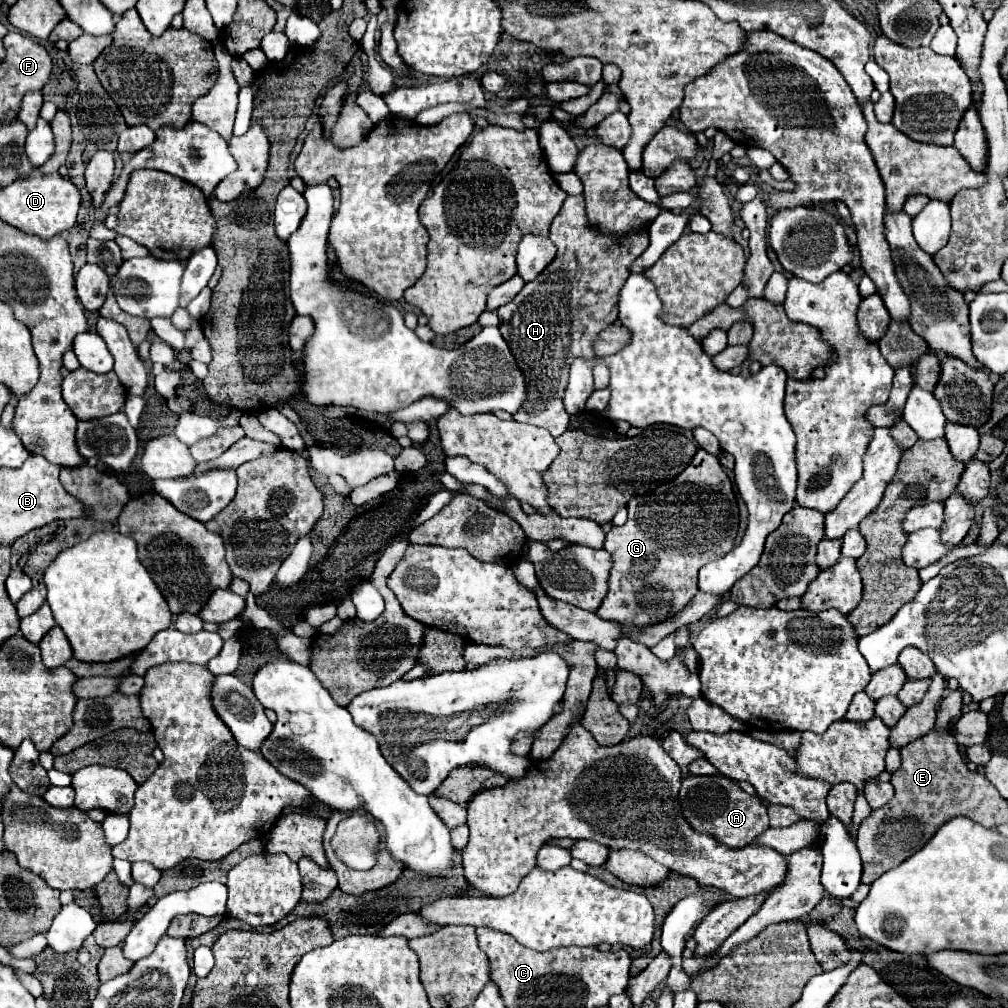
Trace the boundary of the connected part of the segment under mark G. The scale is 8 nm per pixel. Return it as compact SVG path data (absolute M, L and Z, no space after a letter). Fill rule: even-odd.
M699 450L693 462L675 480L659 486L651 494L631 498L627 508L629 520L623 526L613 526L605 538L605 550L613 558L613 570L609 576L609 594L597 614L603 620L621 622L621 626L643 628L665 622L685 608L687 602L699 592L699 568L733 550L739 526L739 508L729 476L721 468L717 456L705 450Z

